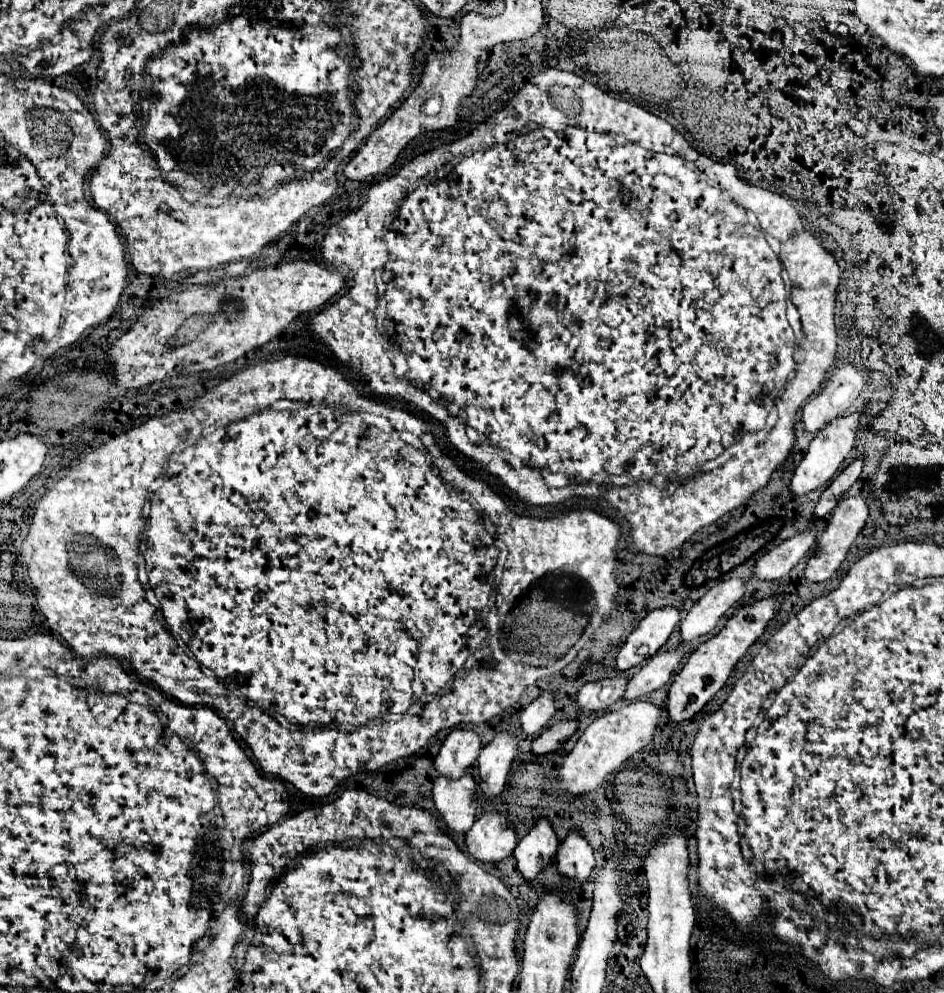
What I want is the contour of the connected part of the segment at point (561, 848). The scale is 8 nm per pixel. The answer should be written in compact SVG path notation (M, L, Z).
M571 830L565 840L561 840L561 844L557 846L557 866L559 872L571 880L575 880L575 884L583 884L589 876L589 872L595 866L595 858L593 858L593 848L589 846L587 838L583 834L579 834L577 830Z

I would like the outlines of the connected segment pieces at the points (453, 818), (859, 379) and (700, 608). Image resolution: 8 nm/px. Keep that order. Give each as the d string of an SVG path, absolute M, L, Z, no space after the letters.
M465 772L459 780L447 780L439 776L433 786L433 800L453 832L467 832L477 816L477 792L479 782Z
M845 362L843 366L835 368L835 374L825 382L821 394L809 398L803 408L801 420L805 430L819 432L833 418L847 414L847 410L863 392L863 386L863 376L853 364Z
M727 578L717 580L713 588L707 590L703 598L695 602L691 612L681 620L681 638L683 640L695 640L699 636L709 634L721 616L725 616L741 598L745 596L745 580L741 578Z

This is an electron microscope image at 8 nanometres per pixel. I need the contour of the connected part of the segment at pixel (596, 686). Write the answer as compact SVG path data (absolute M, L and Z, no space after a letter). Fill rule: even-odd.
M613 676L613 678L603 678L595 682L587 682L585 686L579 688L575 702L583 710L605 710L613 706L623 694L629 678L627 676Z

